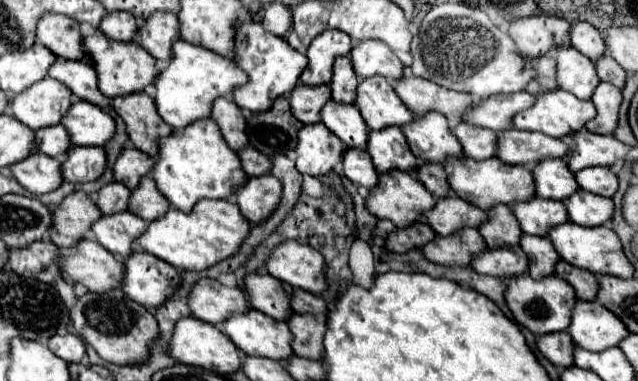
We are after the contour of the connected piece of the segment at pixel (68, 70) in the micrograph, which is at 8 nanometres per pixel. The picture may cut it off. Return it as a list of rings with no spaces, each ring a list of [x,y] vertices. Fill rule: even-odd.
[[[57,59],[57,63],[49,69],[49,77],[65,83],[79,99],[89,101],[97,107],[105,109],[111,103],[111,99],[97,89],[97,73],[93,71],[93,65],[85,61]]]

